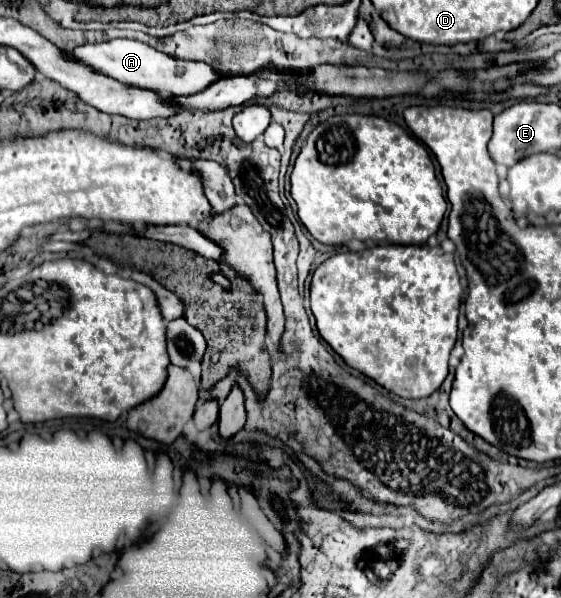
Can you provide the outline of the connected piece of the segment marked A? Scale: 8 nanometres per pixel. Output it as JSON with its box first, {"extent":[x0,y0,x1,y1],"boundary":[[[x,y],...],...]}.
{"extent":[67,40,225,96],"boundary":[[[107,40],[97,44],[83,44],[75,48],[73,52],[67,52],[69,56],[75,56],[77,60],[85,62],[93,70],[107,74],[109,78],[115,78],[121,84],[131,84],[137,88],[151,88],[153,92],[163,92],[171,96],[187,96],[203,92],[203,88],[211,86],[215,80],[225,78],[221,72],[215,72],[211,64],[203,64],[197,60],[179,60],[171,54],[159,52],[157,48],[137,42],[137,40]]]}

